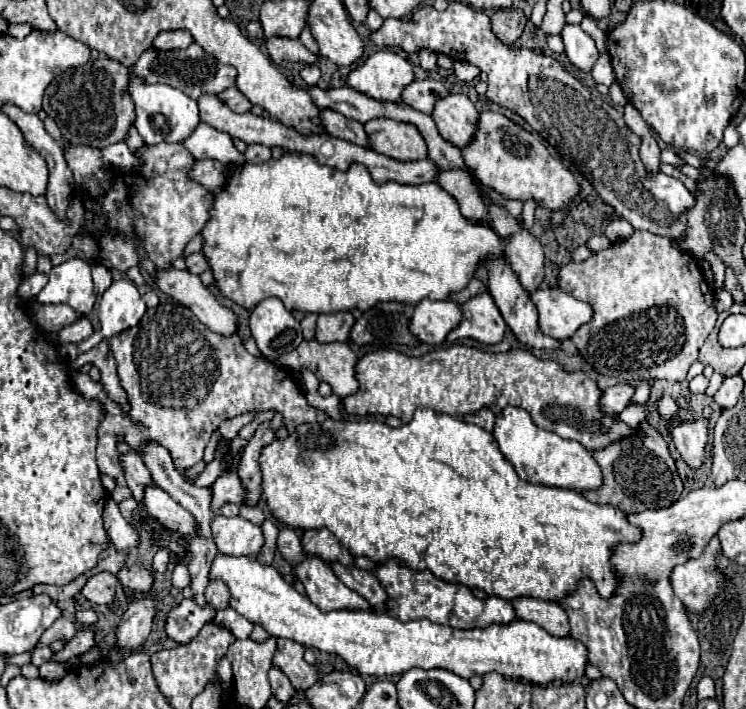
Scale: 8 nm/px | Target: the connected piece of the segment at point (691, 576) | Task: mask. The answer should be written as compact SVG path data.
M712 537L702 557L692 559L686 565L680 565L672 571L674 593L682 599L686 611L702 613L718 593L718 587L724 581L724 577L716 573L714 563L718 549L720 541L718 537Z

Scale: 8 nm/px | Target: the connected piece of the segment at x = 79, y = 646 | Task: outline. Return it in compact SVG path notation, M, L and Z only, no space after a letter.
M78 629L78 635L74 635L74 639L68 641L62 651L54 653L52 661L68 661L72 657L82 655L84 651L88 651L88 649L92 649L96 645L94 639L96 639L96 633L92 629Z

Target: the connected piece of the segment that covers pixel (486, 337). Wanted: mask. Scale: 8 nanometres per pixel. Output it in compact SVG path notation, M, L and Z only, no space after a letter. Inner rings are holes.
M488 291L466 301L462 305L462 311L464 311L462 323L454 331L450 331L446 341L456 341L464 337L480 341L484 345L494 345L502 341L506 323Z

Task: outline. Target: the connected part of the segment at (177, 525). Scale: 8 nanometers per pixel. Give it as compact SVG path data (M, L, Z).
M148 485L144 491L144 511L162 521L166 527L190 537L194 533L194 517L180 507L164 489L158 485Z

